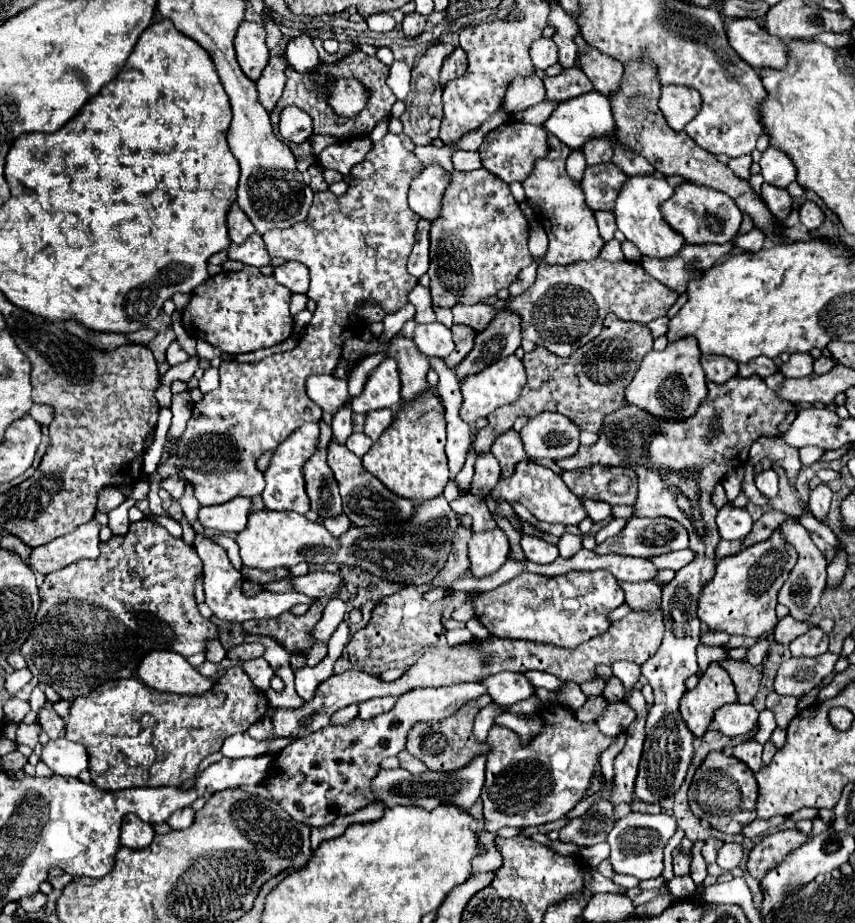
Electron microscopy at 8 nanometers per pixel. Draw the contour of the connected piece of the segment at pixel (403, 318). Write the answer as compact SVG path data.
M411 304L403 306L403 308L401 308L399 312L395 312L395 314L387 314L385 320L383 320L385 328L383 328L383 334L379 336L379 342L389 342L389 340L395 336L395 332L399 332L399 330L403 328L403 324L405 324L409 318L413 318L413 316L415 316L415 308L413 308Z

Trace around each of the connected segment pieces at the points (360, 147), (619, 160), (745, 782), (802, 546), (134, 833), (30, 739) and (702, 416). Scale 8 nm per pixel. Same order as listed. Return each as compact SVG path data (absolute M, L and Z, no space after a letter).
M355 138L349 142L341 142L337 146L327 146L319 154L319 164L323 168L333 168L343 176L351 172L351 168L365 160L365 154L371 150L369 138Z
M623 146L623 152L613 152L613 164L619 166L627 176L653 172L653 166L643 156L631 152L627 146Z
M709 752L689 786L691 812L701 820L707 820L711 828L719 832L739 834L745 824L755 820L755 802L757 780L747 764L741 764L741 760L735 760L735 756L727 756L725 752Z
M787 520L783 522L783 532L785 532L785 538L795 546L795 550L799 552L799 560L795 564L795 568L791 570L789 578L785 580L783 588L779 590L779 604L787 606L789 608L789 614L795 618L795 620L807 620L813 612L813 608L819 604L819 598L821 598L821 592L825 590L825 582L827 582L827 562L825 562L825 556L821 554L821 550L811 542L811 536L809 532L799 524L799 522L793 522L793 520Z
M127 816L127 820L123 820L119 842L127 848L145 848L147 844L151 844L153 836L155 832L151 824L139 820L137 816Z
M19 724L17 728L17 744L25 744L29 748L35 748L39 744L39 724Z
M757 374L749 378L735 376L723 384L707 382L707 388L709 392L703 404L687 420L655 420L655 416L647 416L641 408L627 404L605 416L597 432L599 440L593 446L579 446L573 456L555 462L561 470L577 470L593 464L635 470L639 492L633 504L633 518L667 516L681 522L689 532L689 548L695 552L695 558L677 570L675 578L663 588L665 638L659 652L641 666L643 676L655 692L655 704L647 714L647 738L635 780L635 796L643 802L659 802L675 794L693 758L695 736L681 720L679 700L685 694L685 678L699 670L695 648L701 644L701 624L699 616L695 616L695 600L699 600L703 584L715 574L715 548L721 540L711 492L725 472L739 464L739 454L743 454L743 464L747 464L749 448L757 438L777 436L777 426L793 408L787 400L779 400L779 394L767 388L765 380Z

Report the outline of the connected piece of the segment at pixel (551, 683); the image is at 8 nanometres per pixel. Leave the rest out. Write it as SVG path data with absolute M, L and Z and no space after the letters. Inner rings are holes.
M525 672L525 676L535 684L535 686L541 686L541 688L547 688L551 692L559 692L565 684L563 680L551 676L551 674L545 674L545 672Z

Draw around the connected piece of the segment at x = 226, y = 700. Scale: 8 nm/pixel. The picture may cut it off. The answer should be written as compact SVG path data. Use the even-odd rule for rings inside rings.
M239 666L229 668L221 678L217 678L213 688L203 696L155 692L139 678L109 680L107 684L97 686L91 694L73 700L65 738L87 748L89 772L99 790L121 790L133 786L181 786L197 772L203 758L221 748L227 736L247 730L253 722L267 714L267 708L269 702L265 692L261 692Z

